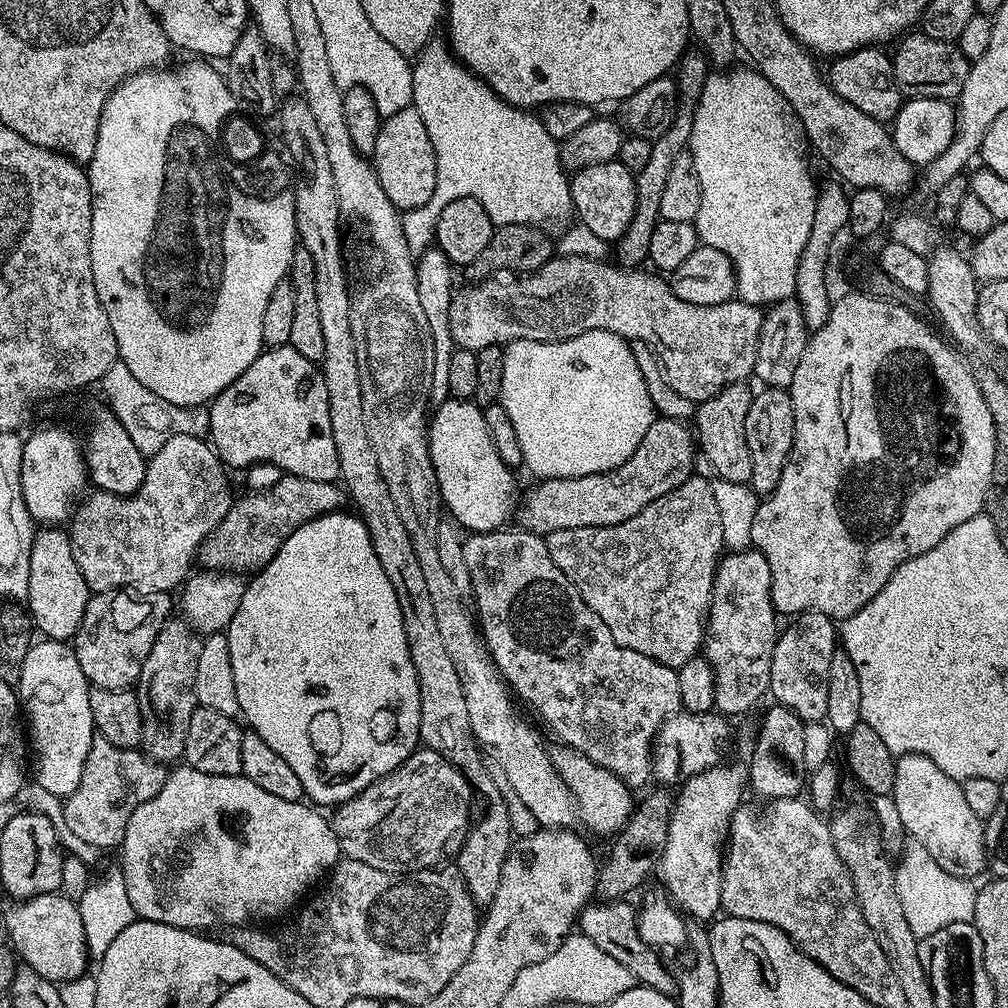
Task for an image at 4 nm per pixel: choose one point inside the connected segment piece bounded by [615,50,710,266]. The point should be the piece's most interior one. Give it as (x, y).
(691, 73)

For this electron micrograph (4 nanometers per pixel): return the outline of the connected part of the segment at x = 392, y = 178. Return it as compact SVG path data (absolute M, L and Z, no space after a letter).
M416 108L402 109L383 118L370 163L378 174L378 182L382 182L382 190L386 190L386 198L401 213L430 202L436 185L436 159L430 134L426 134L426 122L422 122L422 114Z

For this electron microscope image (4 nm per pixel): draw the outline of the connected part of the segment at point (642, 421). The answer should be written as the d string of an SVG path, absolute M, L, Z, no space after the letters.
M583 332L569 340L554 342L538 342L537 340L515 340L504 348L504 369L502 370L502 390L498 403L510 414L510 423L518 433L518 446L522 446L523 467L529 468L540 480L554 478L578 478L579 476L608 472L624 462L638 449L639 443L646 435L646 430L658 416L658 411L652 405L652 392L648 389L648 380L632 353L633 345L623 340L618 334L609 332Z

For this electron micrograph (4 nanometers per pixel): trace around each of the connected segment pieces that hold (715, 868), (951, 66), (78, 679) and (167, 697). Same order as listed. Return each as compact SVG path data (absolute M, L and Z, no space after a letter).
M724 767L708 768L683 781L680 796L678 792L672 806L668 841L658 865L658 876L660 872L665 888L663 891L672 903L681 913L701 922L711 921L721 911L726 833L732 815L741 807L744 788L746 792L745 769Z
M916 30L905 35L896 46L896 52L894 51L892 56L894 78L896 85L909 97L925 96L955 101L962 94L962 86L966 86L970 60L964 56L956 42L930 38Z
M47 638L41 641L35 641L23 659L18 698L34 755L32 774L35 783L63 798L78 788L90 752L90 742L96 735L89 702L91 685L78 663L75 649L69 643Z
M168 619L160 627L158 638L154 638L154 646L150 646L150 654L146 662L142 662L142 674L134 685L142 710L142 751L165 766L184 755L190 718L198 707L194 682L198 674L198 654L202 654L203 645L200 633L195 632L187 620Z

